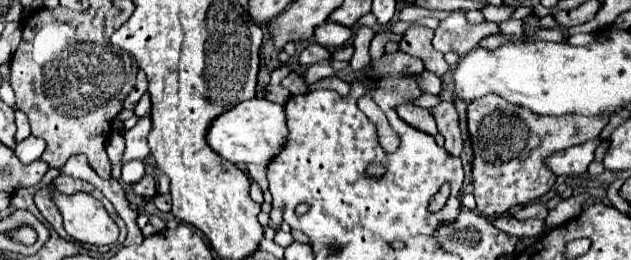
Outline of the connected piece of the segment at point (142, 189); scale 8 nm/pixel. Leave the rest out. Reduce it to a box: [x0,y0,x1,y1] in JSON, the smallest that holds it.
[130,175,156,197]

